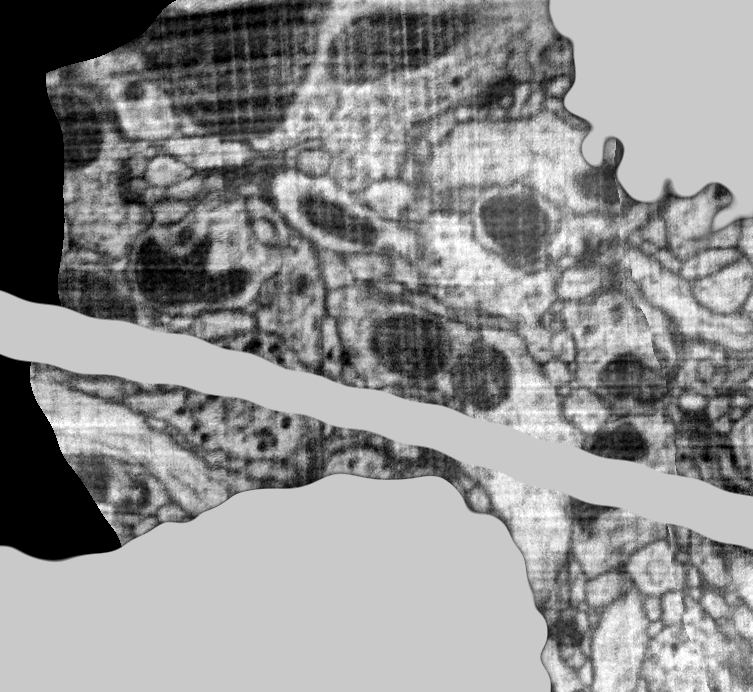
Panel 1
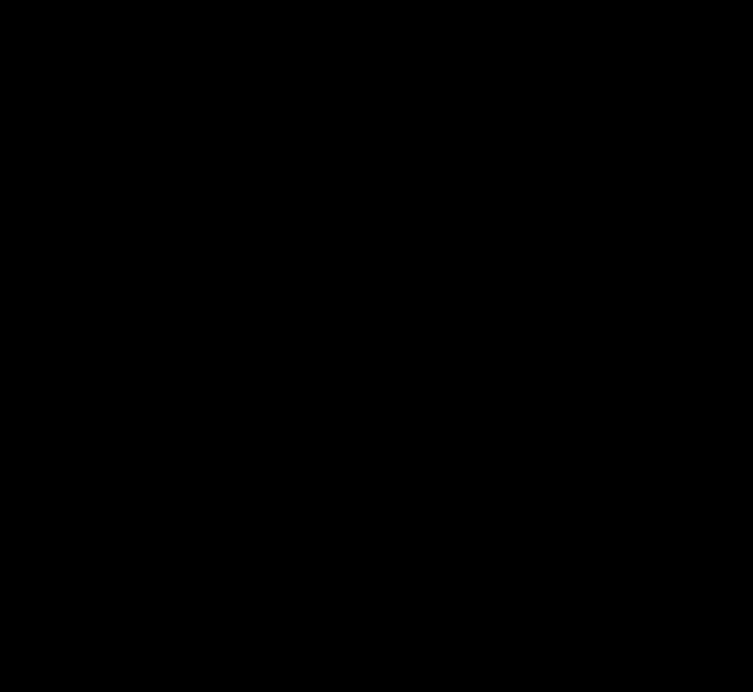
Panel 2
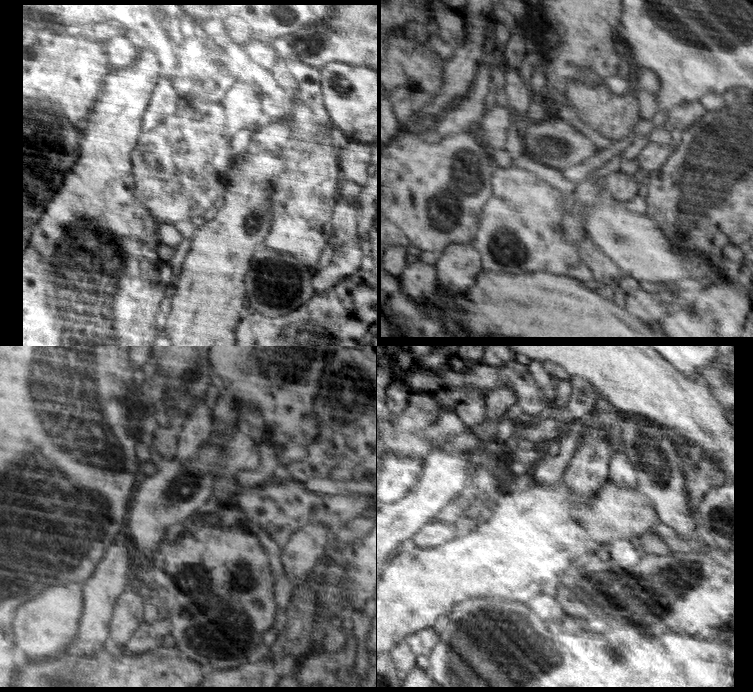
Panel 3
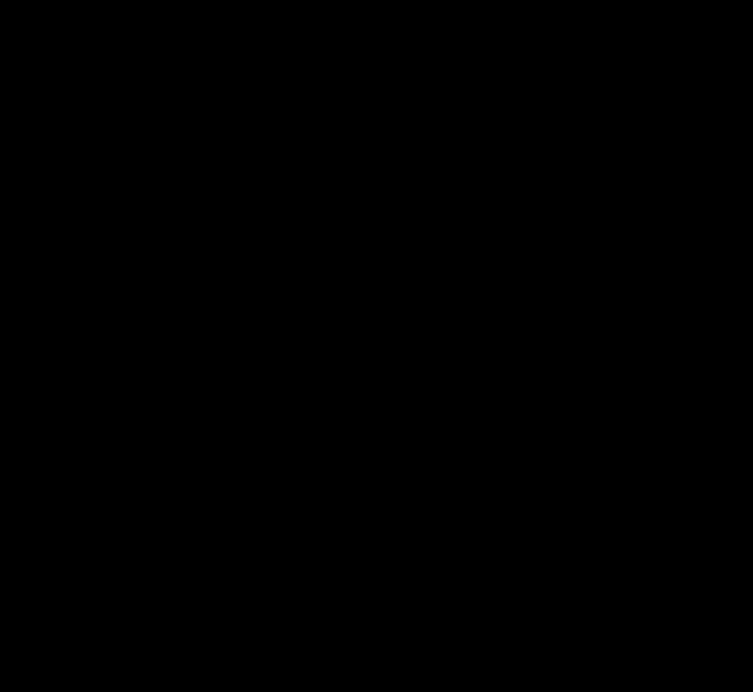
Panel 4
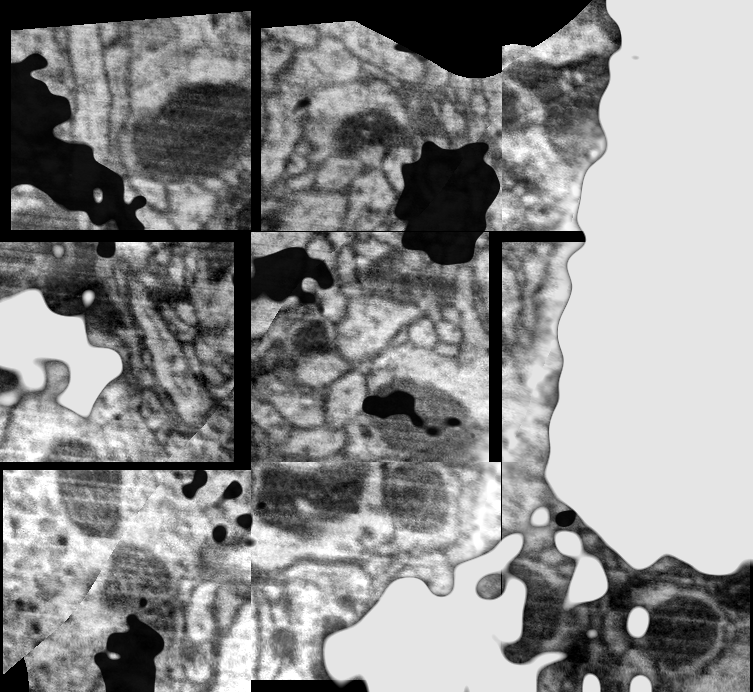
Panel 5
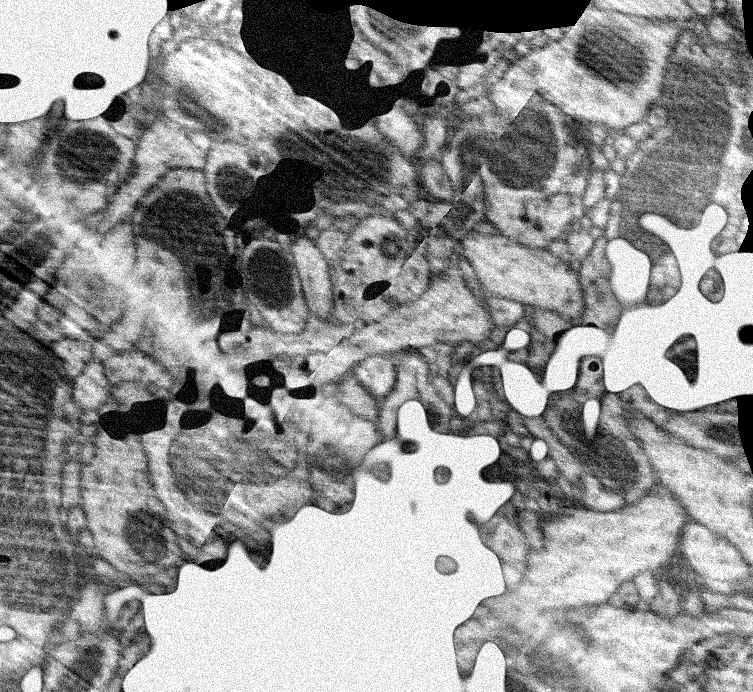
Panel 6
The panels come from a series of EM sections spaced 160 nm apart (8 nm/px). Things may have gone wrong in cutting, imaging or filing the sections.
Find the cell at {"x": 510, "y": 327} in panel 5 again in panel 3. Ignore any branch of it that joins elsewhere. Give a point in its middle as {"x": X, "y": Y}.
{"x": 459, "y": 268}

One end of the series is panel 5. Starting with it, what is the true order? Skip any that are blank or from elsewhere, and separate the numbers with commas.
5, 1, 3, 6

